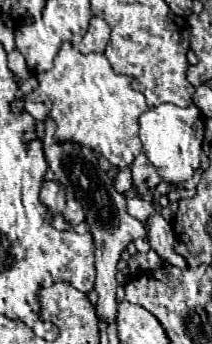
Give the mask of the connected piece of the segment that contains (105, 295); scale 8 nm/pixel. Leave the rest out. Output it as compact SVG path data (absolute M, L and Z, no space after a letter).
M51 117L45 121L45 137L43 137L43 151L45 159L55 173L55 181L59 181L65 191L73 193L77 201L81 201L87 209L85 221L91 225L91 233L95 237L95 269L97 269L97 281L95 281L95 291L97 291L97 305L95 313L101 321L111 323L115 321L117 313L117 299L115 299L115 271L117 271L117 261L125 247L137 239L137 237L147 237L147 229L127 213L125 197L119 195L113 187L113 181L107 177L107 173L97 165L97 157L91 149L73 143L73 141L57 141L55 137L55 121Z

